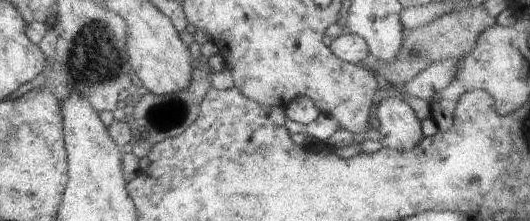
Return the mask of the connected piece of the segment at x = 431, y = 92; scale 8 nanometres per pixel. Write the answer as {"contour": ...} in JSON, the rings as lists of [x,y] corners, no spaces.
{"contour":[[[442,59],[438,63],[432,63],[412,81],[405,83],[403,89],[407,96],[414,95],[430,101],[436,93],[446,89],[453,82],[458,63],[457,59]]]}

